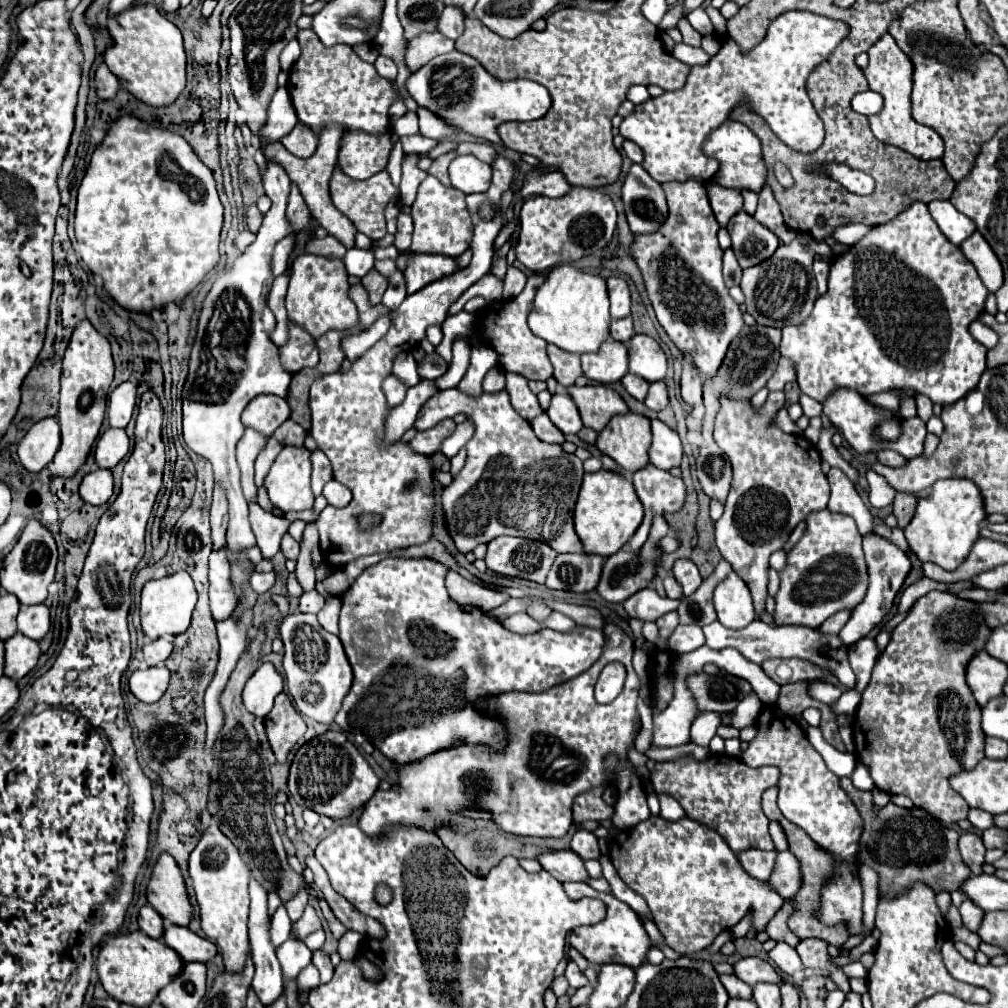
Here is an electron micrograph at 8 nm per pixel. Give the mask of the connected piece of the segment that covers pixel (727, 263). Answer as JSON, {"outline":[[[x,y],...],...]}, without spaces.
{"outline":[[[726,250],[724,252],[724,282],[726,282],[726,286],[732,288],[732,286],[740,284],[740,278],[742,278],[742,268],[736,262],[734,252]]]}

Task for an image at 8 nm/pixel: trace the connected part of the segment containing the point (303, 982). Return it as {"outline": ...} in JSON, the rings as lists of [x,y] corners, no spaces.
{"outline":[[[314,964],[306,966],[306,968],[298,974],[298,986],[300,986],[300,990],[302,990],[302,988],[316,988],[318,984],[320,984],[320,974],[318,974],[318,970],[316,970]]]}

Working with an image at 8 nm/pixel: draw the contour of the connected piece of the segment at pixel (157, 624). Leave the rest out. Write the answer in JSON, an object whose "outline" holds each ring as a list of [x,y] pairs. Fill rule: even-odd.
{"outline":[[[180,570],[170,576],[164,576],[160,580],[150,580],[142,588],[142,602],[140,602],[140,618],[142,618],[142,630],[150,640],[158,640],[166,634],[176,636],[180,632],[186,632],[190,626],[190,616],[196,606],[196,590],[194,582],[188,572]]]}

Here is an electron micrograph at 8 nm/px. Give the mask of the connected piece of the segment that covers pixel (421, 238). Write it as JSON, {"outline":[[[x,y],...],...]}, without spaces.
{"outline":[[[426,176],[412,204],[412,218],[414,218],[414,236],[412,236],[412,246],[410,246],[412,252],[442,254],[442,256],[456,258],[469,247],[473,226],[465,196],[464,192],[456,188],[442,186],[438,178]]]}

